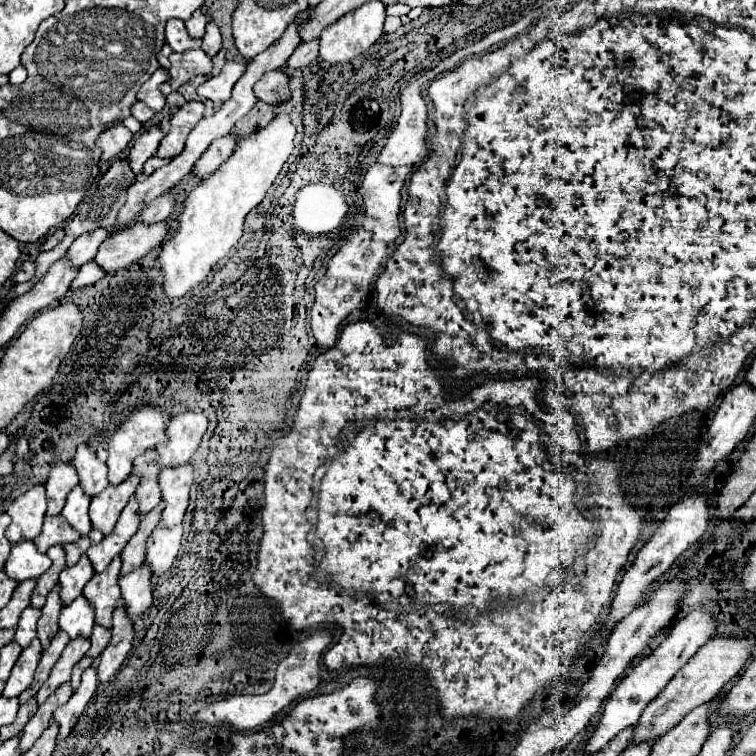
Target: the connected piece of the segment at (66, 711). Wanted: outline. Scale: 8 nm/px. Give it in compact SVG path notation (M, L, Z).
M90 667L90 669L86 669L86 671L82 673L82 683L80 683L80 687L72 693L72 697L68 699L68 703L62 705L62 707L58 707L56 713L54 713L54 721L60 725L60 733L58 733L58 741L56 741L56 743L62 743L62 741L70 735L72 727L78 723L78 719L80 719L80 715L82 715L86 703L88 703L90 697L94 695L96 687L98 687L96 669Z

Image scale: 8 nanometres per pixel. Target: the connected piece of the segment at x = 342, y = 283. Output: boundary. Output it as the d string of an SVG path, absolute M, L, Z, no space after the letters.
M360 229L352 239L348 239L338 253L330 259L326 275L316 283L316 301L310 309L310 327L316 341L322 347L332 347L336 343L340 323L360 305L362 297L368 293L368 285L378 273L386 257L386 243L374 241L372 233Z

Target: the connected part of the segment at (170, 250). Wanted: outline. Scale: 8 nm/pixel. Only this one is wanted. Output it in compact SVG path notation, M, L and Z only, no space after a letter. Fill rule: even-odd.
M278 115L262 131L240 139L232 157L224 165L220 165L220 169L216 169L208 179L204 179L196 189L190 191L180 213L178 227L182 229L178 229L176 237L162 245L158 257L164 297L176 299L186 295L190 289L202 285L212 273L214 265L222 257L226 257L240 241L240 237L244 235L246 215L262 203L266 191L290 157L294 149L294 133L296 129L290 123L288 115Z

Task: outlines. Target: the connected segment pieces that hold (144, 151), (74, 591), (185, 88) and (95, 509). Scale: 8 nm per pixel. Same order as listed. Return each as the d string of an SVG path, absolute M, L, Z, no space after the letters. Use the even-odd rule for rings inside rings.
M152 125L150 129L146 129L138 137L134 137L128 157L130 157L132 171L136 175L142 173L142 167L144 167L146 159L150 159L152 155L156 155L156 149L158 149L158 143L160 143L162 137L164 137L164 131L162 131L160 125Z
M80 557L80 561L74 567L66 567L60 573L60 599L62 605L70 605L76 597L80 597L84 585L94 577L94 569L92 563L88 561L88 557Z
M192 79L192 81L188 81L188 83L184 83L178 91L186 97L186 101L200 101L200 97L198 97L198 93L196 93L196 87L202 83L202 79Z
M130 475L128 481L122 481L116 487L106 487L104 493L92 497L90 501L90 521L92 527L108 535L114 529L114 523L136 491L136 475Z

